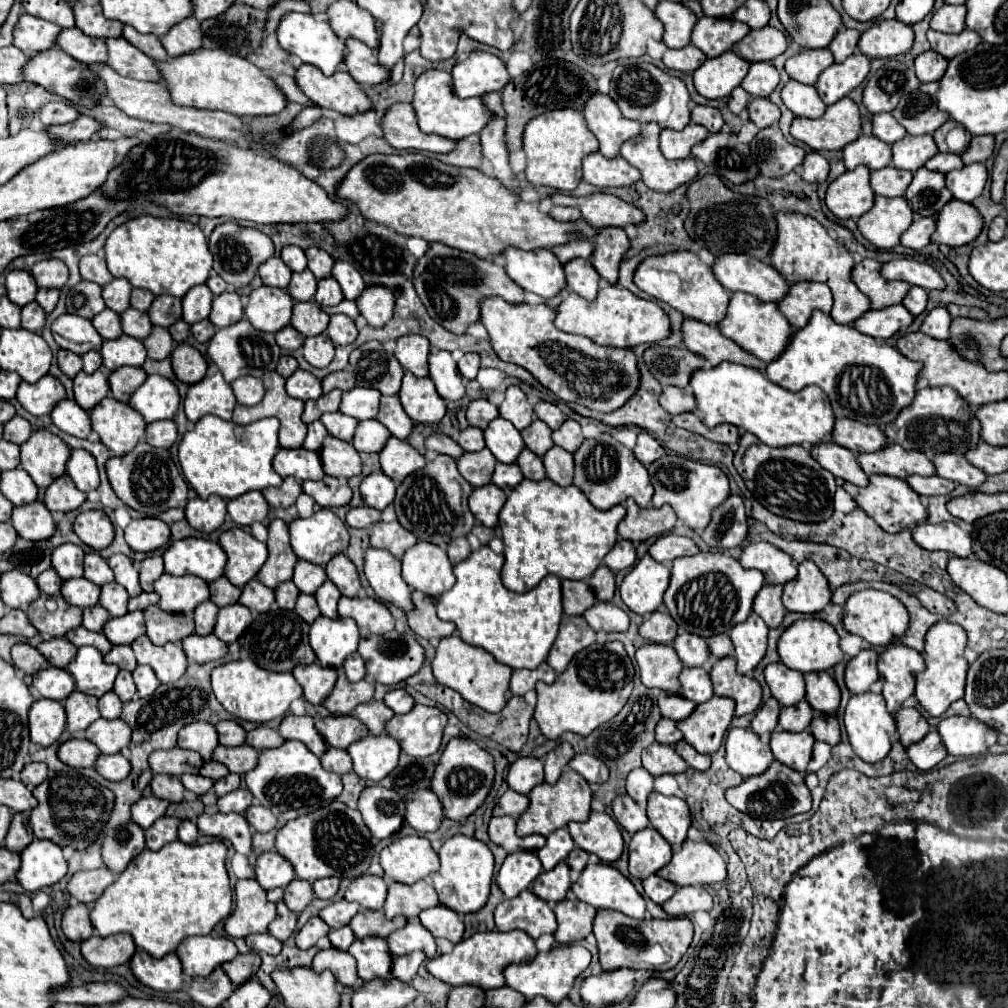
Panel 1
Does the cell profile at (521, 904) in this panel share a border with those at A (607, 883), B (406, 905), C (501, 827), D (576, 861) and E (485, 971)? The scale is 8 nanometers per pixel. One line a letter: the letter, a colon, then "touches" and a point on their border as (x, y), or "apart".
A: apart
B: apart
C: apart
D: apart
E: touches (519, 930)

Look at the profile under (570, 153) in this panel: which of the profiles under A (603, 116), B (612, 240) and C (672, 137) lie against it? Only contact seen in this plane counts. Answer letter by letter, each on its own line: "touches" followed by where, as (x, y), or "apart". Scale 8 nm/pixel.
A: touches (590, 130)
B: apart
C: apart

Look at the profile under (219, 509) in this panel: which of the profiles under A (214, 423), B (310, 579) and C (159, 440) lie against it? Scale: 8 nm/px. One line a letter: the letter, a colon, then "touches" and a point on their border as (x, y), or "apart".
A: touches (211, 495)
B: apart
C: apart

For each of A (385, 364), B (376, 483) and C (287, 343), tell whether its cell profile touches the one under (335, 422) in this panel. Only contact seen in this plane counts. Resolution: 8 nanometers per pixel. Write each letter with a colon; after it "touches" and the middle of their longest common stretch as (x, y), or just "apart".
A: apart
B: apart
C: apart

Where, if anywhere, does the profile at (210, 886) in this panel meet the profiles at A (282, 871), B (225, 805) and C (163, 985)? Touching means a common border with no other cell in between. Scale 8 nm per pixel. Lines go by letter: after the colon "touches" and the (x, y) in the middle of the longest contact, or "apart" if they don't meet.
A: apart
B: apart
C: touches (155, 957)

